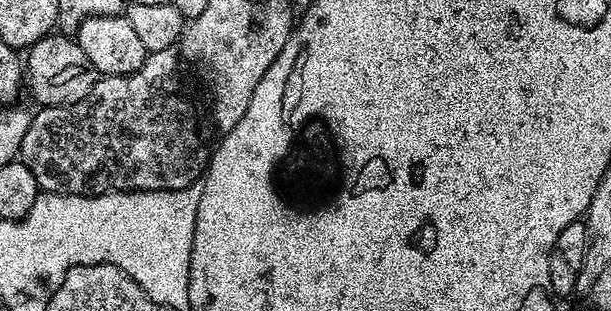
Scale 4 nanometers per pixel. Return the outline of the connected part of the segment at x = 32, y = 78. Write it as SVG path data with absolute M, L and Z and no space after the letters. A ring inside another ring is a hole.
M50 34L39 38L27 49L24 57L27 88L33 91L33 96L41 106L56 106L58 104L74 104L83 98L95 86L99 73L91 66L91 58L83 54L76 39L65 34Z

